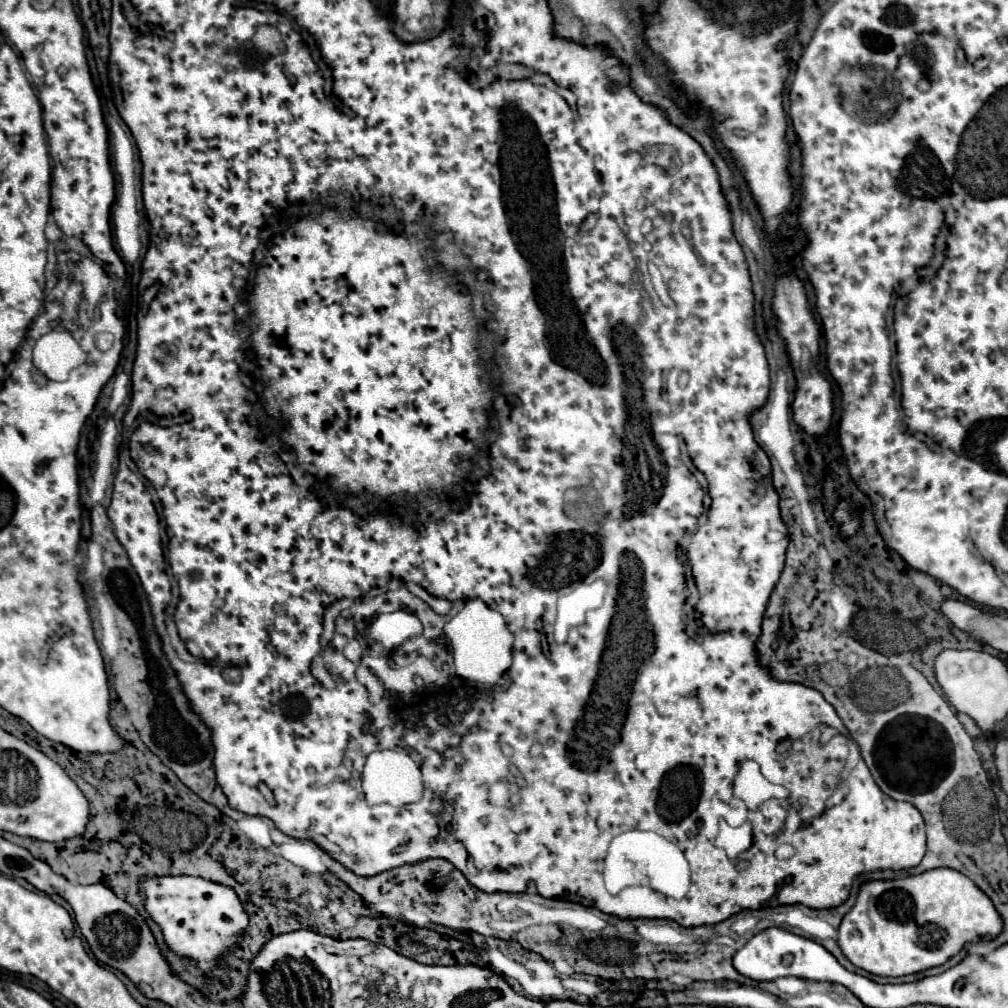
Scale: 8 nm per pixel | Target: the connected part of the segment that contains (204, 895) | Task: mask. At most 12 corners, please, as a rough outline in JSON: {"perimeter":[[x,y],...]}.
{"perimeter":[[141,876],[167,948],[229,988],[249,914],[199,876]]}

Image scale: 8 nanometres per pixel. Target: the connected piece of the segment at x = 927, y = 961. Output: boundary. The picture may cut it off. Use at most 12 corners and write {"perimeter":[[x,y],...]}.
{"perimeter":[[965,874],[873,880],[839,926],[875,976],[945,964],[1003,918]]}

